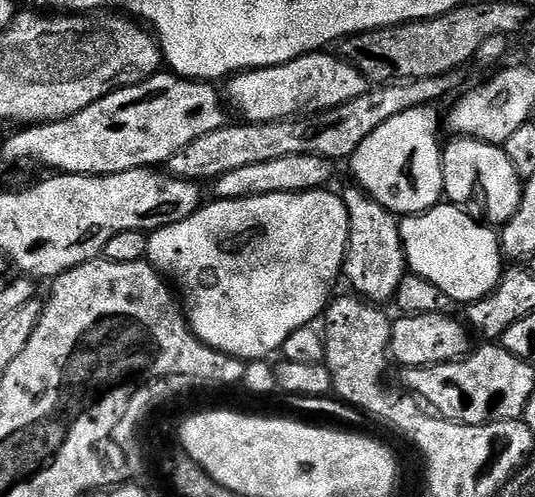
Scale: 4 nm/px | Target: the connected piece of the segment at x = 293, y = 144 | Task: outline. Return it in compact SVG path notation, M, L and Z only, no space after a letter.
M460 71L443 72L440 76L428 76L418 80L395 80L392 84L383 84L370 87L367 94L359 94L359 98L351 98L351 102L343 102L341 106L328 108L325 112L311 112L295 116L291 120L275 120L262 124L250 124L248 122L226 123L219 130L211 130L211 134L203 134L203 138L195 138L179 154L175 154L167 165L170 176L178 176L184 180L196 180L198 182L212 182L218 180L223 174L231 170L239 170L243 166L252 166L258 162L271 162L271 158L283 158L287 154L319 154L323 158L334 162L340 162L348 158L356 157L359 146L371 130L379 130L391 118L403 114L412 108L423 108L432 105L433 100L441 100L452 88L461 84Z

